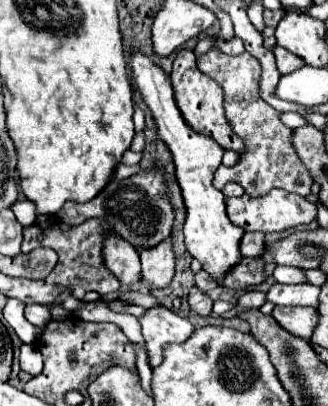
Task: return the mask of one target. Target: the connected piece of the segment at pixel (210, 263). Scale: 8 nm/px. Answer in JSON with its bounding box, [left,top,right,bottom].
[128,46,244,280]

